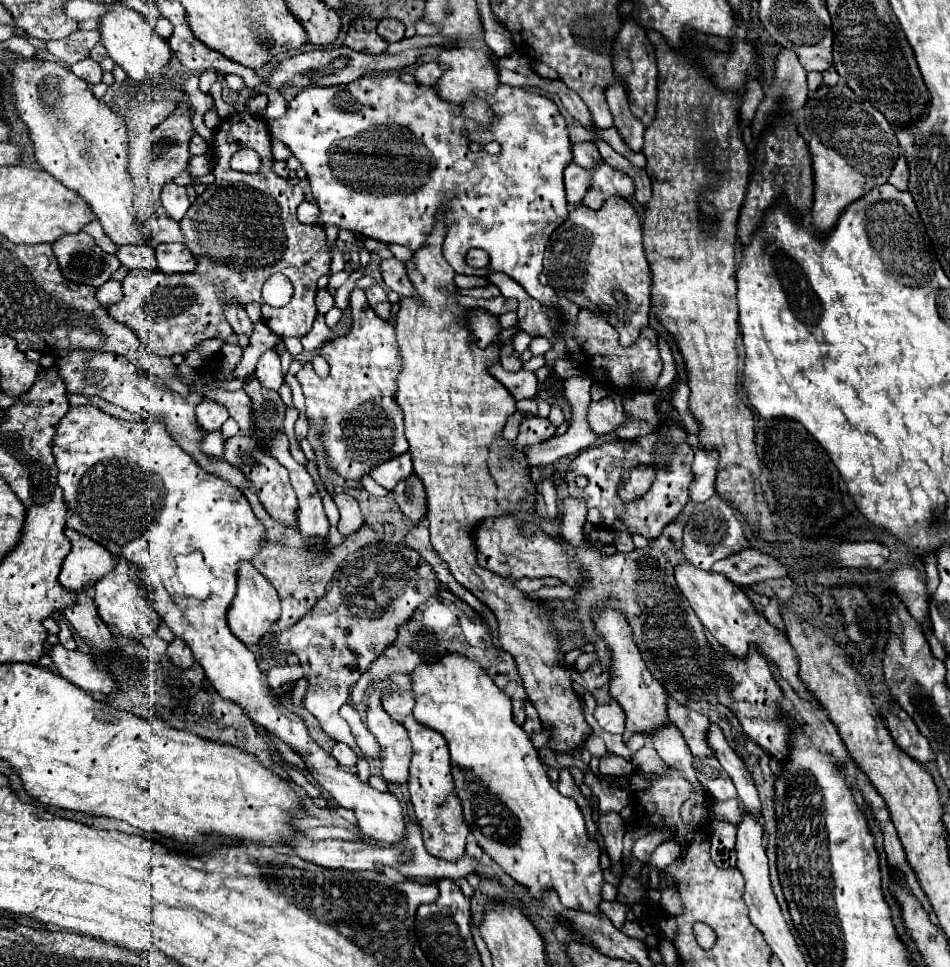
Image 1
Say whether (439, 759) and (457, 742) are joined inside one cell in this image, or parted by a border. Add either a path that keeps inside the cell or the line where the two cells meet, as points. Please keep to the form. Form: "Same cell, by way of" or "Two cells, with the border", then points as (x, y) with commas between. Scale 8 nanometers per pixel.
Two cells, with the border (413, 709), (416, 721), (437, 731), (437, 734), (442, 735), (448, 744), (455, 790), (460, 798), (463, 809)

